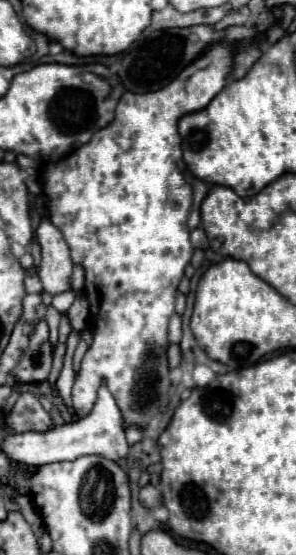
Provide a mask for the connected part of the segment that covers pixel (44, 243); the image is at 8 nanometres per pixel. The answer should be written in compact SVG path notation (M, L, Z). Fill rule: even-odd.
M43 219L37 227L37 239L43 249L43 259L39 265L39 279L43 283L43 289L51 295L69 291L73 261L63 235L53 227L49 219Z

